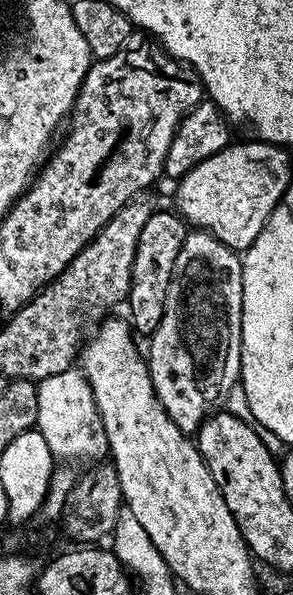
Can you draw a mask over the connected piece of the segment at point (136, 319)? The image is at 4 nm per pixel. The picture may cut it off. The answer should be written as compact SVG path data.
M160 209L153 210L150 221L146 221L146 226L142 228L142 234L138 237L138 253L134 253L132 284L126 300L126 308L132 314L130 323L137 336L151 337L158 329L158 321L162 321L162 313L166 309L166 293L185 234L185 220L179 214L171 215Z

